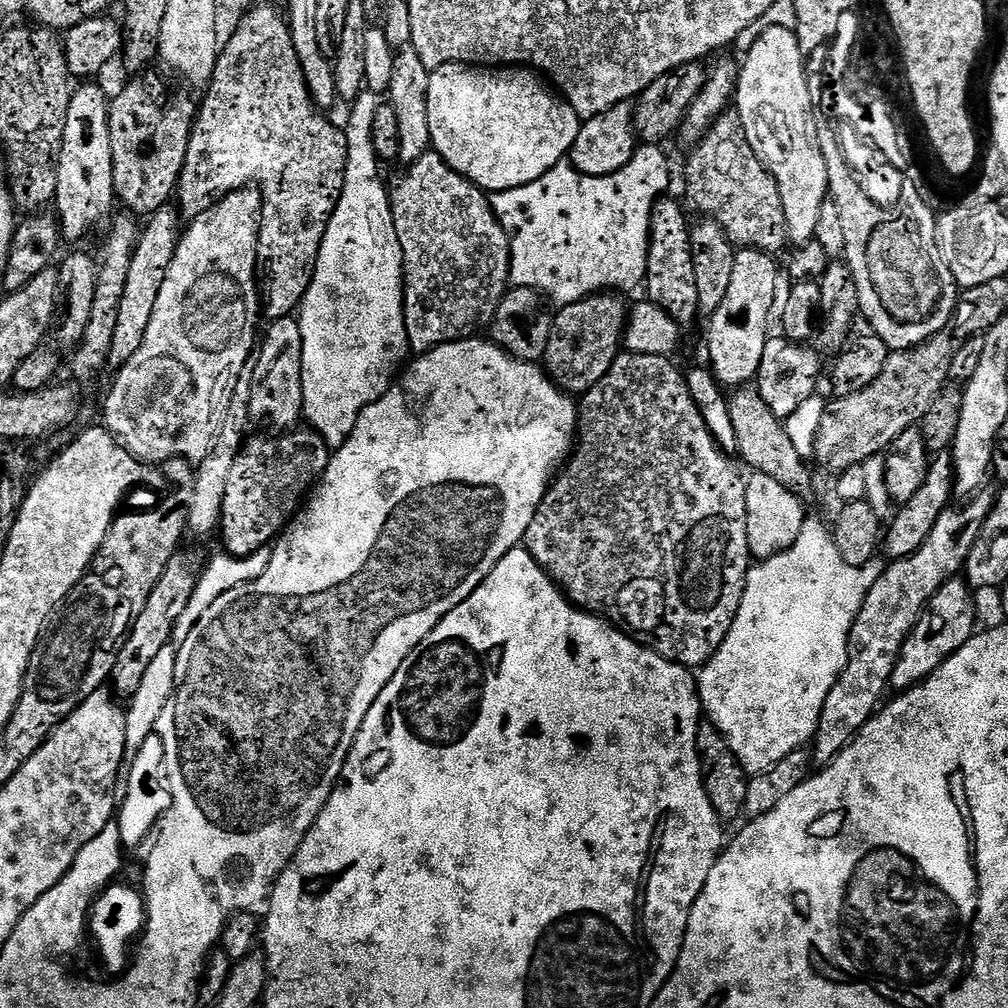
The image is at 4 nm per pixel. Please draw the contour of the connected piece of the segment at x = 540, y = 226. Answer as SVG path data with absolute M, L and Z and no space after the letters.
M641 143L637 147L634 158L630 158L630 162L626 162L626 166L622 166L622 170L609 176L584 176L571 163L561 162L554 165L545 176L534 182L510 190L491 193L492 209L506 230L512 251L512 265L508 275L511 287L533 288L534 291L543 294L547 299L549 296L556 306L563 306L585 300L588 296L599 294L605 290L624 290L620 288L632 288L635 284L643 285L648 275L648 237L652 230L652 208L656 201L667 193L664 191L668 188L668 160L664 157L662 149L663 147L654 144Z

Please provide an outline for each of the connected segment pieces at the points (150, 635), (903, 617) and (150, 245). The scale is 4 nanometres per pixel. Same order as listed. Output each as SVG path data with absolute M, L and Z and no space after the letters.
M184 550L177 551L176 555L170 558L166 570L162 570L162 578L158 578L158 586L154 586L150 598L146 598L146 607L142 609L142 614L138 614L138 622L134 622L126 638L126 646L122 646L118 654L118 662L114 662L111 683L116 684L115 691L121 697L131 698L135 694L149 665L152 665L162 648L173 639L175 623L190 603L197 577L196 560L192 556L187 556Z
M981 490L971 497L961 508L956 508L957 506L950 506L946 509L943 514L938 518L938 522L934 526L934 530L930 530L930 538L926 538L926 542L922 542L922 546L914 554L910 554L906 558L901 560L893 560L887 565L882 574L882 578L878 578L878 582L874 582L874 586L866 594L866 598L862 602L862 610L857 614L856 621L852 624L852 629L850 630L850 638L848 639L848 661L846 666L842 670L842 674L838 678L838 682L830 690L830 694L826 694L826 706L822 706L822 718L818 722L818 730L816 731L814 739L810 744L810 751L812 754L812 759L817 765L823 766L825 764L832 764L834 758L838 758L838 754L842 754L842 750L846 750L846 746L856 737L857 732L860 731L862 726L866 726L866 722L872 716L875 716L878 709L881 707L882 701L885 699L884 691L889 691L890 685L892 683L892 675L894 674L894 666L898 662L900 657L900 651L902 646L906 642L908 635L912 633L912 628L916 624L916 621L920 619L921 612L924 611L924 607L928 605L928 599L934 595L938 589L943 586L948 580L959 577L964 570L964 563L968 560L968 555L970 550L974 546L974 542L978 538L978 534L982 530L982 526L986 522L986 518L990 514L992 509L992 501L994 499L993 493L988 493L988 490Z
M169 202L147 217L140 233L140 241L130 260L130 275L126 280L126 291L122 296L122 306L118 306L118 327L114 330L114 342L110 342L108 363L113 369L118 370L142 346L142 338L146 338L146 329L150 327L150 318L154 318L154 305L158 303L158 293L162 290L162 282L166 282L166 270L170 270L170 262L174 262L176 251L180 245L182 235L182 217L180 209L175 203Z

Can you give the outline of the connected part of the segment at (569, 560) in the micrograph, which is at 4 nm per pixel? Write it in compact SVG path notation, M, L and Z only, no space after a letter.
M625 351L617 356L614 366L610 366L602 379L589 392L583 393L578 404L578 439L574 451L559 475L549 484L548 492L534 514L534 522L530 522L530 530L526 530L522 544L560 585L573 604L617 626L626 626L631 635L653 648L659 656L682 664L689 670L696 670L708 663L718 646L722 646L726 634L730 634L730 626L742 602L753 554L746 534L745 473L740 473L736 469L737 461L717 446L694 398L690 398L687 379L672 362L667 356Z

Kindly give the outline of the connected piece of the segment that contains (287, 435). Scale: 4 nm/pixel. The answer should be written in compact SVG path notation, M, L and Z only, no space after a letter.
M308 426L301 427L299 430L285 431L277 435L280 436L277 440L271 440L268 436L255 436L244 441L244 448L234 461L226 485L226 498L222 502L218 536L224 539L223 551L231 556L250 556L271 545L280 533L289 527L290 521L299 513L306 497L317 487L320 477L328 468L330 459L328 443Z

